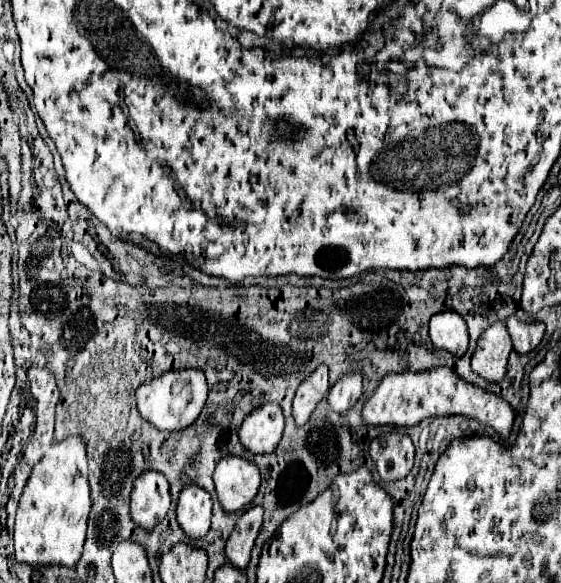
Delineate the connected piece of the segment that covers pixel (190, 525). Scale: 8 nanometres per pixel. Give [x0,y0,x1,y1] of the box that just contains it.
[177,485,211,539]

